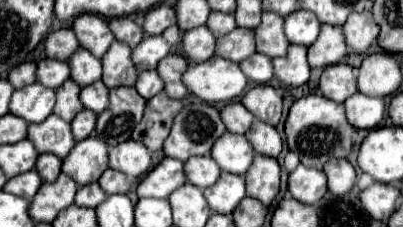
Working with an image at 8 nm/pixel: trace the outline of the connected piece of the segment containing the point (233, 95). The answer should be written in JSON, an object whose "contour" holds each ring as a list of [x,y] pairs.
{"contour":[[[222,57],[190,65],[182,75],[182,81],[192,95],[206,103],[230,103],[238,99],[248,85],[240,65]]]}

